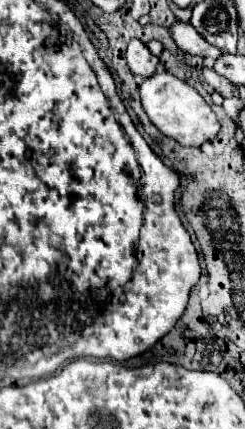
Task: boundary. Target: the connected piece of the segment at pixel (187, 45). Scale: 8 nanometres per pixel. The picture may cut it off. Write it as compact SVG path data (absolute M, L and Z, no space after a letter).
M177 20L171 26L171 34L177 48L181 48L187 54L199 54L199 56L211 56L211 58L221 56L221 52L215 46L211 46L191 24Z

